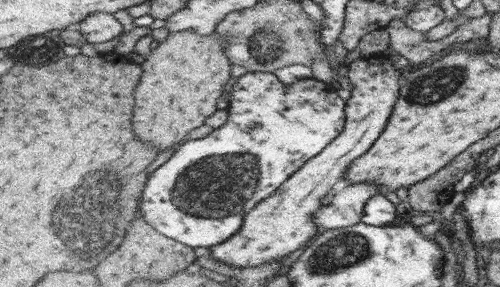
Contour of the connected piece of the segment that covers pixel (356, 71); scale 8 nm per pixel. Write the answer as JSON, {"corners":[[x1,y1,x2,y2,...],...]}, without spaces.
{"corners":[[372,54,346,64,346,67,349,69,347,77,353,89,346,102,347,125,344,131,322,153,304,163,275,194,256,205,244,217,244,225,234,237,211,247,208,255,210,259,240,269,260,267,266,263,280,261,286,255,297,255,320,233,320,227,314,223,316,211,325,207,320,200,332,189,343,185,344,176,348,175,352,162,372,149,376,140,387,129,396,102,401,97,403,71,394,69,384,54]]}

